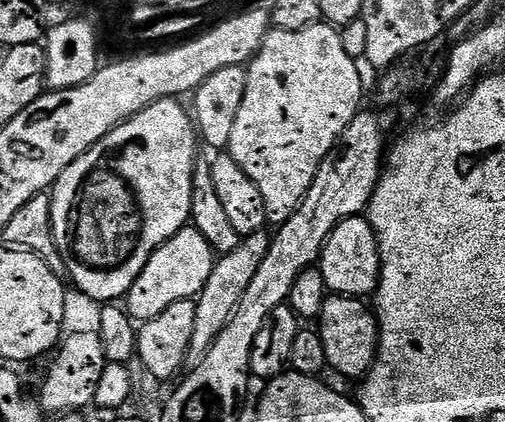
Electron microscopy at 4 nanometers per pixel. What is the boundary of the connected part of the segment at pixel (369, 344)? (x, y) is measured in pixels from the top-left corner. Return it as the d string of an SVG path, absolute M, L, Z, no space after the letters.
M332 294L324 301L318 317L318 331L322 346L326 349L328 368L340 376L349 376L357 381L367 377L368 371L376 363L376 350L380 347L380 327L376 324L376 313L364 304L367 303L355 296Z

